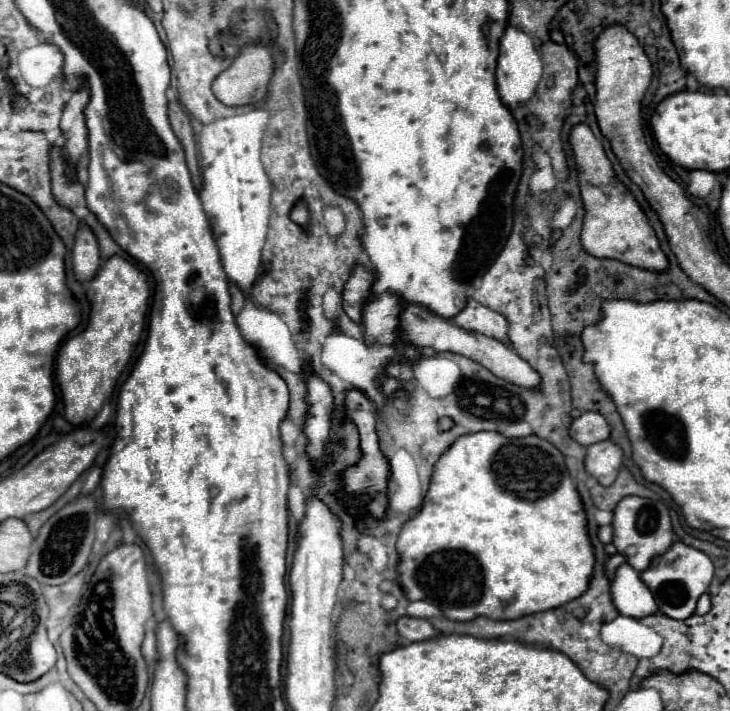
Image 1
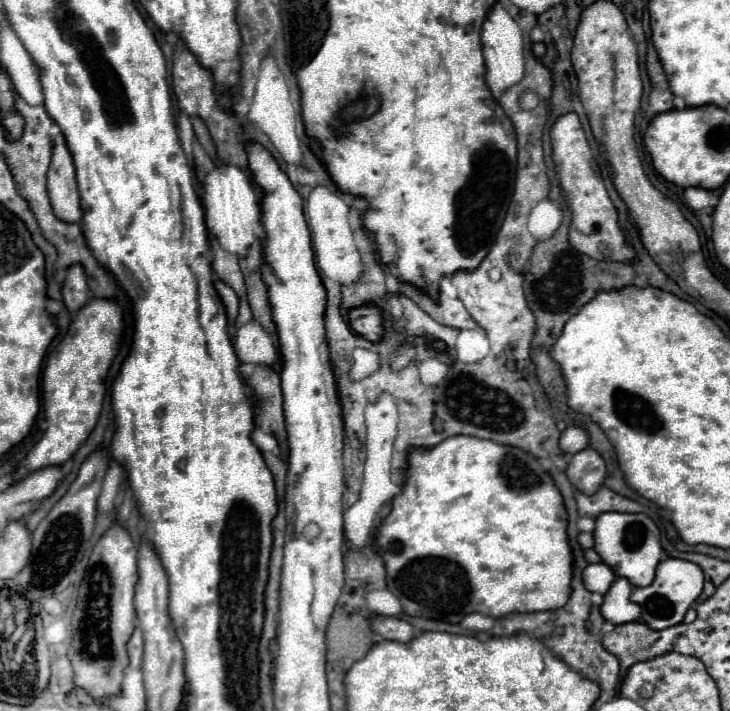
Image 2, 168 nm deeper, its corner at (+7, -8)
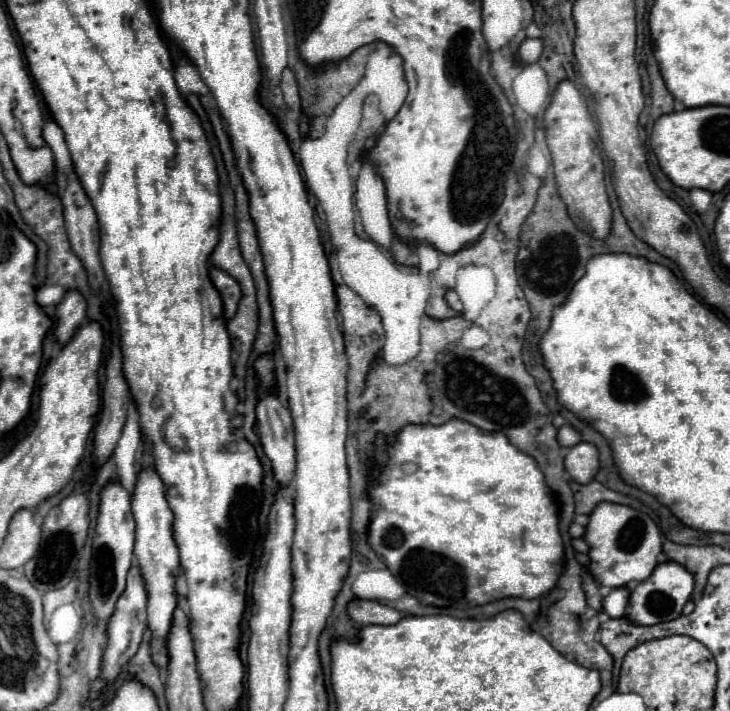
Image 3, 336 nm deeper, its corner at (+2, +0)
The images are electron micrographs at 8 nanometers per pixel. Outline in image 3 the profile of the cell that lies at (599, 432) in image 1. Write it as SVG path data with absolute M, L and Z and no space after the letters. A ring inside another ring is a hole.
M562 425L562 427L558 429L556 439L558 439L558 443L560 443L562 447L572 447L572 445L580 443L580 433L578 433L574 427L570 427L570 425Z

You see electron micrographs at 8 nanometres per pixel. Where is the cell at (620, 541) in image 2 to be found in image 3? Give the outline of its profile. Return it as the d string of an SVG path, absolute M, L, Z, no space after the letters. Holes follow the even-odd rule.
M598 503L590 513L590 521L586 525L584 541L590 551L588 573L606 587L626 587L630 581L644 581L650 577L654 567L658 565L658 555L662 553L662 539L656 523L646 515L626 505L616 503Z

